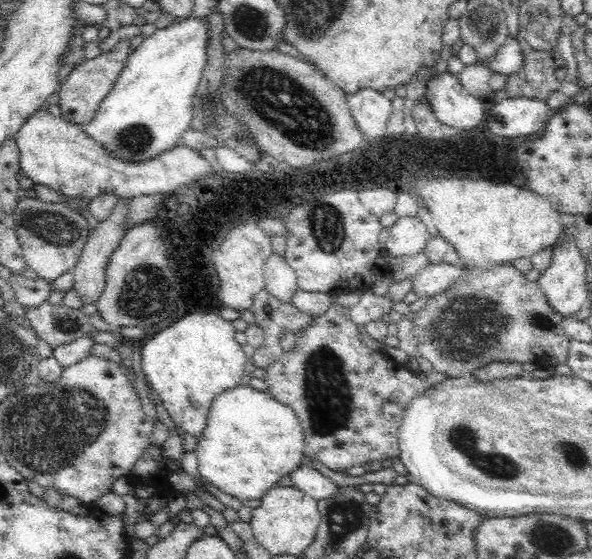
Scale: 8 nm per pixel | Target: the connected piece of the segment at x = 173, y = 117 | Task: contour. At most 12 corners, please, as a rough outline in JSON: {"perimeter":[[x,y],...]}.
{"perimeter":[[205,18],[144,38],[85,133],[123,161],[181,141]]}

